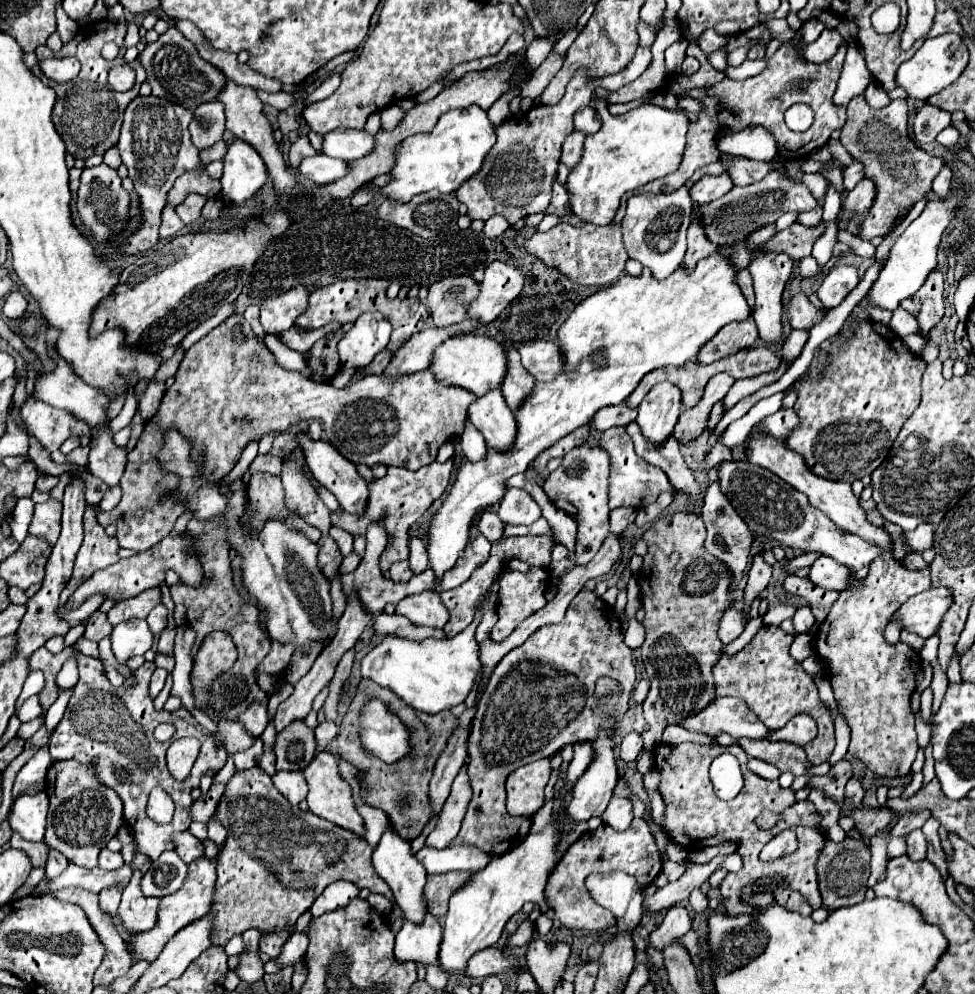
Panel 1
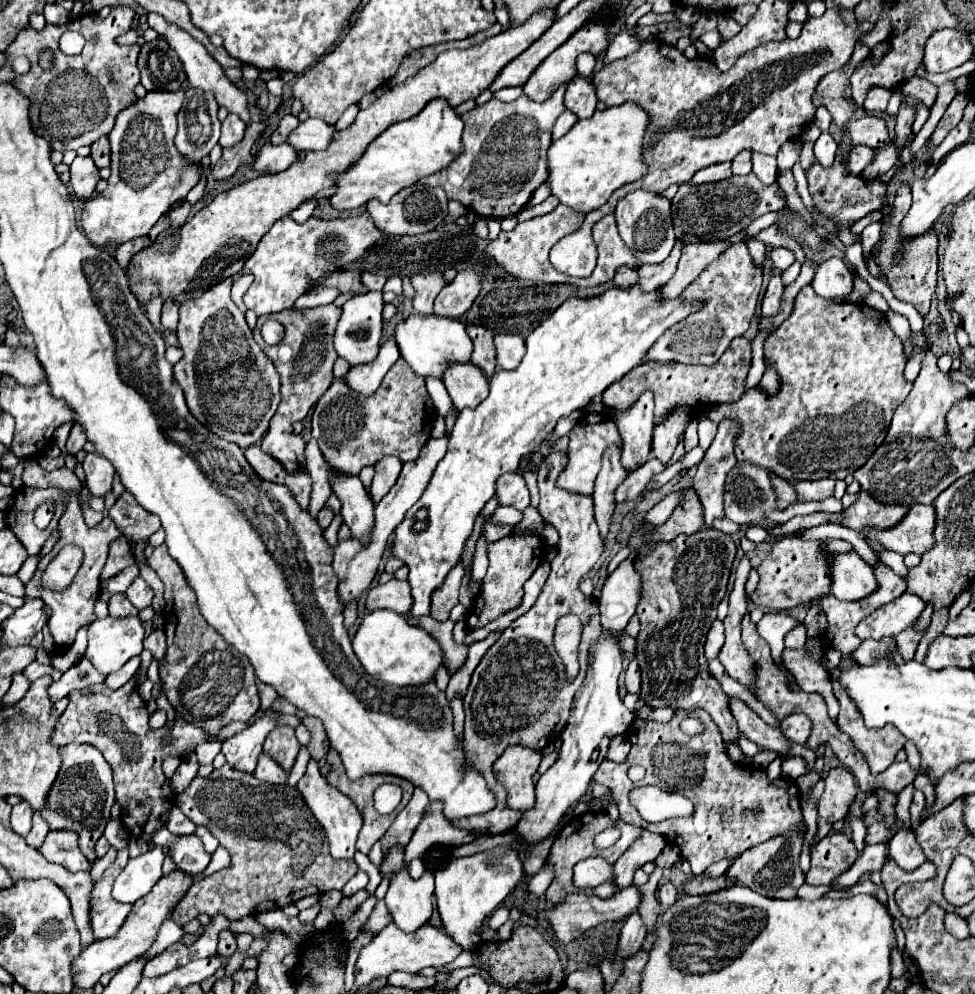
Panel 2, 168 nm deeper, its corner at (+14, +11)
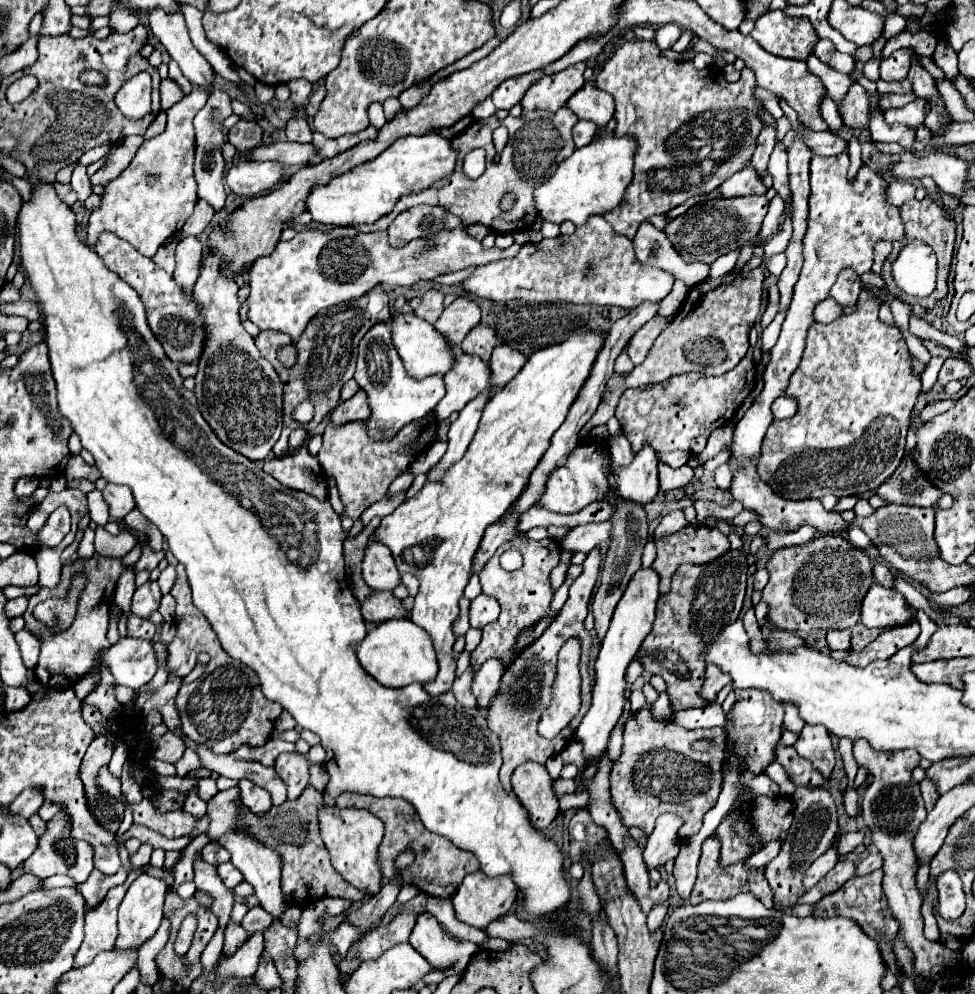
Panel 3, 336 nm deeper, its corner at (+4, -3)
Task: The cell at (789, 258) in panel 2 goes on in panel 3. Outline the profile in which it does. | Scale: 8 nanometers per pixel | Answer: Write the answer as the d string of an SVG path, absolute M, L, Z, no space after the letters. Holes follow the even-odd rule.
M776 254L776 256L772 256L772 258L766 262L766 266L768 266L768 272L770 272L770 274L780 276L782 270L786 268L786 256L784 256L784 254Z

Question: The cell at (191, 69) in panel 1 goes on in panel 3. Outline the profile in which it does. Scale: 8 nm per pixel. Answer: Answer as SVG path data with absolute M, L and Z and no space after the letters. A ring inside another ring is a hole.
M164 78L160 84L160 100L162 100L162 110L168 110L170 106L174 106L176 102L180 102L184 98L182 88L172 80L172 78Z

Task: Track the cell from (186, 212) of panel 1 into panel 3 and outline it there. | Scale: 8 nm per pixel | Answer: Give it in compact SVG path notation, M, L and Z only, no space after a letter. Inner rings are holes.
M182 238L178 248L176 248L176 270L174 270L174 280L184 288L184 296L192 294L194 282L200 274L200 260L204 256L202 244L198 238Z

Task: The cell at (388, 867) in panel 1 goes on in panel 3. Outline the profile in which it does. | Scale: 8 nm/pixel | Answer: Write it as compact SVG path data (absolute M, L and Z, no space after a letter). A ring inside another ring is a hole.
M420 914L416 920L416 926L410 934L410 944L438 970L446 970L446 976L450 974L458 974L468 966L468 960L472 958L472 954L478 950L478 946L474 942L458 942L452 940L440 926L440 922L432 916L432 914Z

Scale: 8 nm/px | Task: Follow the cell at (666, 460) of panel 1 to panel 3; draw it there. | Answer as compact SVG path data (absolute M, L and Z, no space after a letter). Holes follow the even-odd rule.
M688 524L676 536L654 540L654 544L658 556L652 570L656 570L660 576L660 592L670 590L672 574L680 564L704 564L722 556L730 548L730 542L722 532L696 524Z

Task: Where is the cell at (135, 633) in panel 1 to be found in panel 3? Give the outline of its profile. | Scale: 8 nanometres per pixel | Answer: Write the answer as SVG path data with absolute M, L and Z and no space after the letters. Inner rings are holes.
M130 636L120 638L110 648L104 648L98 656L96 668L88 672L90 678L102 676L102 670L108 670L116 684L128 688L142 688L156 674L156 656L152 656L150 640L136 640Z

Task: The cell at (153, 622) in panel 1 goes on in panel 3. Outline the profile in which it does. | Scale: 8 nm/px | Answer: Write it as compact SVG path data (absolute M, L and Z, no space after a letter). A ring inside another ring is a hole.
M146 582L140 588L136 588L132 598L132 614L140 618L150 618L160 608L162 592L158 588L158 582Z

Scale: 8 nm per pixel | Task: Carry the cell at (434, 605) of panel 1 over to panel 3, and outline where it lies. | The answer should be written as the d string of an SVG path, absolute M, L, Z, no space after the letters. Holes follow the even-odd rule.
M374 592L362 604L362 616L366 622L380 624L390 618L408 618L408 610L404 608L404 602L392 592Z

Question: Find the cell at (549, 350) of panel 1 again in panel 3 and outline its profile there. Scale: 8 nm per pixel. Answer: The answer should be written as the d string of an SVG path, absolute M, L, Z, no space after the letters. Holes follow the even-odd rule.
M496 346L490 360L492 370L492 384L508 384L516 372L526 364L526 356L518 350L512 350L508 346Z

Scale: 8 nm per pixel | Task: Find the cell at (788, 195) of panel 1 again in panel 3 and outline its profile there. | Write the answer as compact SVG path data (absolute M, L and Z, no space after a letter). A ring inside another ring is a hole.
M752 194L744 198L706 198L694 204L684 214L676 216L664 230L672 246L680 252L684 262L706 262L712 264L716 258L728 254L734 248L742 248L750 242L768 212L766 194Z

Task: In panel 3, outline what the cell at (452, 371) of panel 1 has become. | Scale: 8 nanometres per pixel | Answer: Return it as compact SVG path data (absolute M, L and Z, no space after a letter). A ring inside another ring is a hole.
M412 312L394 316L392 342L394 342L398 354L404 362L404 368L406 368L408 376L412 376L414 380L422 380L422 378L432 376L432 374L442 374L444 376L446 372L452 370L452 364L456 360L456 350L452 348L452 344L448 344L446 336L442 336L442 332L436 332L436 328L432 324L420 320Z

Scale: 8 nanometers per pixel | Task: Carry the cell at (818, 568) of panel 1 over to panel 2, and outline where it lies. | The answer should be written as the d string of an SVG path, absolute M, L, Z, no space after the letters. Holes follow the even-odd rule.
M856 552L832 554L832 594L844 602L856 602L878 588L872 566Z

